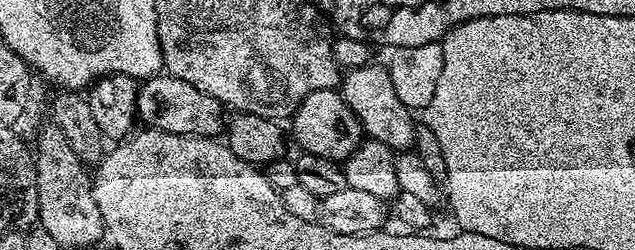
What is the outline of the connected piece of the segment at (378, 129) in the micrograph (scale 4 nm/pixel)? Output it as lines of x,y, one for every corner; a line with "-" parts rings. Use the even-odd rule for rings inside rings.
370,62
360,68
346,69
341,76
341,91
343,100
351,107
370,139
389,146
396,154
414,149
416,117
397,98
393,80
382,63
379,65
377,62

